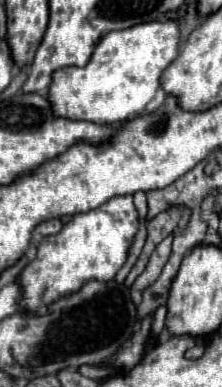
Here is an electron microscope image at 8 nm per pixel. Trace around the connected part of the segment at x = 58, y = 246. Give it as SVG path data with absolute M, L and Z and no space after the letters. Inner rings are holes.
M130 195L112 197L98 209L74 215L60 233L40 241L36 261L28 263L20 273L20 283L24 289L22 311L46 313L50 303L76 293L86 281L112 281L128 257L136 231L138 211Z

